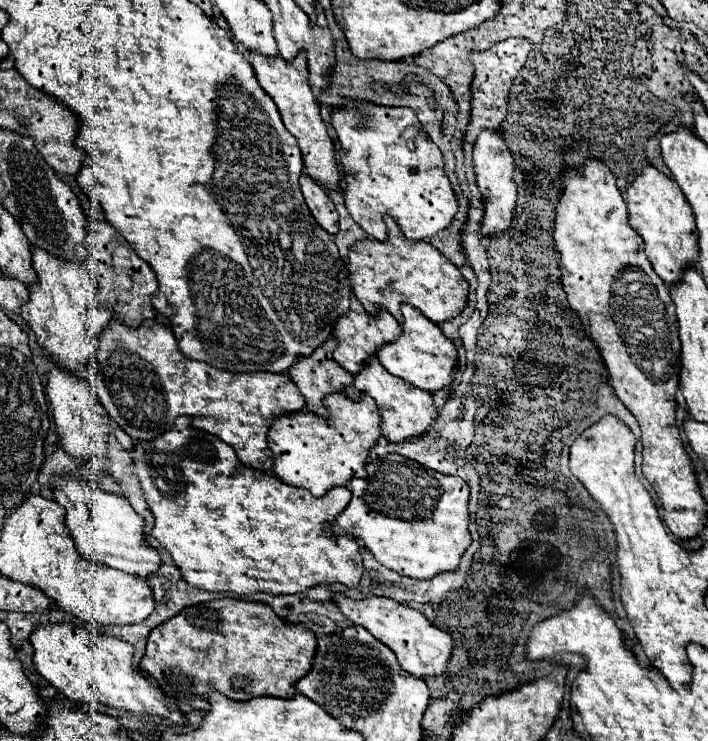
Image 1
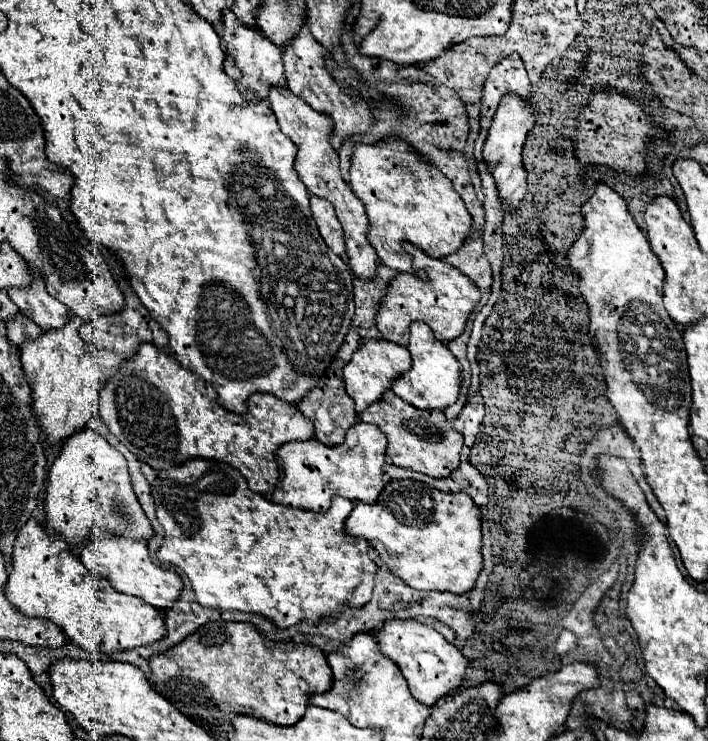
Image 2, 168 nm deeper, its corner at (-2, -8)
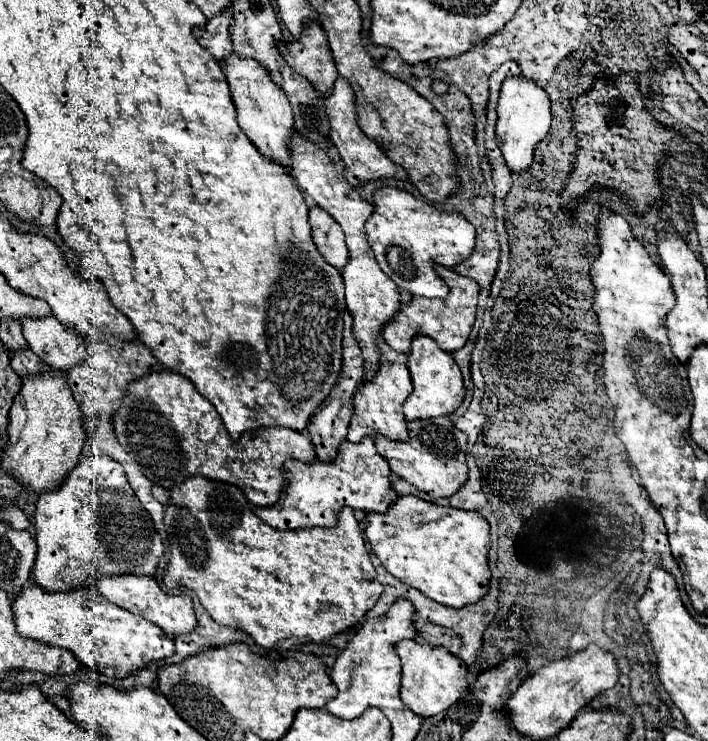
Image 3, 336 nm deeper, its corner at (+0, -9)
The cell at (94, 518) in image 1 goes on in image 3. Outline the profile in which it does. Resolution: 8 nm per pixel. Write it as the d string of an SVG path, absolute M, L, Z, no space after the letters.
M128 575L128 577L104 577L98 581L98 591L102 597L106 597L110 603L132 611L152 623L156 623L166 635L170 637L178 637L178 635L188 635L196 629L198 621L192 609L192 599L188 595L178 595L172 597L168 593L164 593L156 579L148 579L148 577L136 577L136 575Z

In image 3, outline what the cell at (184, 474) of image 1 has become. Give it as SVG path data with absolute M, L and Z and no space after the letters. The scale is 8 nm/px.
M190 477L180 487L174 487L170 493L172 493L172 503L164 505L164 509L166 509L164 525L166 525L166 533L170 537L170 563L166 567L164 585L168 589L186 587L186 589L194 591L198 595L200 603L204 605L204 609L210 613L210 617L216 623L220 623L224 627L246 631L254 639L254 643L260 645L262 649L272 649L276 643L280 643L288 637L307 637L298 639L305 640L304 643L322 643L329 640L330 637L338 635L338 633L346 633L350 627L354 627L376 605L378 597L384 591L384 587L376 579L376 571L374 571L374 565L372 565L370 555L366 551L366 543L364 543L360 523L356 521L352 509L344 509L338 515L338 527L334 527L334 529L312 527L312 529L300 529L300 531L276 531L276 529L268 527L266 523L260 523L260 519L256 519L256 515L252 515L252 511L248 507L248 501L244 499L244 493L238 487L232 487L228 483L216 483L216 481L202 479L202 477Z

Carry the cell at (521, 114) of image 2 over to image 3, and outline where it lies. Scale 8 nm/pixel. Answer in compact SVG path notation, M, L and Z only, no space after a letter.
M524 75L506 77L498 99L496 139L510 171L524 171L530 167L534 159L534 149L546 137L550 129L550 121L552 121L552 113L550 113L548 93L534 79L528 79Z

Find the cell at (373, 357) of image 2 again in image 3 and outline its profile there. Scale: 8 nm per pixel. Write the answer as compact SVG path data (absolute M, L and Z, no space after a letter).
M382 363L380 371L372 381L366 381L354 395L354 417L348 431L348 441L360 443L362 437L370 435L384 435L390 441L408 441L406 419L402 413L402 403L412 393L412 381L408 375L406 365L400 363Z

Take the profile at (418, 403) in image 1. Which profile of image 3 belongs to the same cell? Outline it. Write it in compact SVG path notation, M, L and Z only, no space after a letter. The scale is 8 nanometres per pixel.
M436 417L426 421L408 423L410 443L392 443L382 439L382 435L374 437L376 449L388 461L392 473L400 475L416 489L438 497L452 497L468 479L466 465L466 435L454 427L448 417Z

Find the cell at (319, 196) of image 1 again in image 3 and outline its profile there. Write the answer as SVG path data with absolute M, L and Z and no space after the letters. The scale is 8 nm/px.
M320 207L310 209L310 225L312 225L312 239L320 255L332 267L342 269L348 261L348 247L344 243L344 231L340 231L340 225Z

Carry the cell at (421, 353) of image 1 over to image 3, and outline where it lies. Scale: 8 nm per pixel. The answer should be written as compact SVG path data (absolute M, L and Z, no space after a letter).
M416 337L412 341L412 351L408 355L408 371L412 377L414 391L404 403L404 415L406 421L418 421L418 419L432 419L438 415L450 415L454 413L460 403L464 401L466 389L462 383L462 373L452 359L450 353L442 351L434 339L428 337Z

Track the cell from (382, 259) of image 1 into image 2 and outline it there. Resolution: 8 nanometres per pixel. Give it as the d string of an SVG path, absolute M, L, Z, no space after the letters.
M404 242L404 248L414 256L414 272L424 270L426 280L418 278L418 274L404 274L404 272L394 274L394 278L386 286L386 292L382 296L382 302L376 314L376 326L380 334L390 342L406 346L410 336L410 330L408 330L410 322L422 320L432 328L434 336L440 342L448 342L456 338L458 334L462 334L470 312L478 304L480 290L474 286L474 282L470 282L460 270L454 270L454 266L450 266L448 262L430 258L410 242Z

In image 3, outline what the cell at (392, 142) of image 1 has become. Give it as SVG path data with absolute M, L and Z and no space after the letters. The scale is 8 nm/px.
M396 187L380 189L374 199L376 205L372 217L366 221L366 235L382 271L400 289L408 291L414 297L444 299L450 289L446 283L442 283L440 275L434 271L434 265L452 269L472 255L476 245L476 231L472 223L460 219L456 213L438 211L426 201L420 201Z

